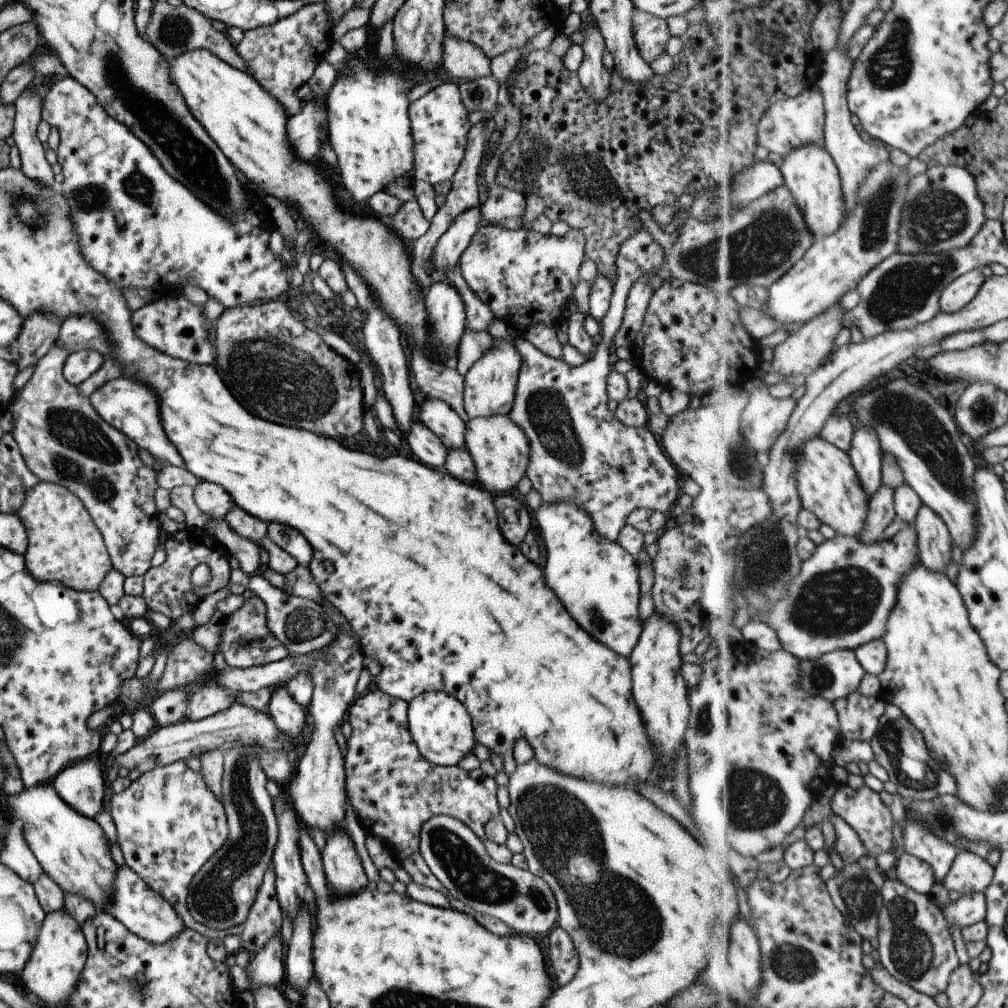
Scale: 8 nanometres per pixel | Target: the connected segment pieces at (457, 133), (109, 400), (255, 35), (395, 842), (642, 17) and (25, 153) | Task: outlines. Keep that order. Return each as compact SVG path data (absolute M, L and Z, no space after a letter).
M449 82L440 85L426 96L412 102L408 113L413 137L413 170L405 181L413 185L416 181L425 181L431 186L444 180L450 181L464 159L465 145L472 126L459 86Z
M115 378L98 388L90 397L92 407L96 413L115 430L122 432L139 449L147 451L156 462L156 468L161 468L158 463L184 467L184 462L177 454L177 449L166 438L160 418L158 418L158 400L150 392L150 388L142 386L132 378Z
M315 3L275 24L247 31L240 44L234 44L234 48L245 61L249 75L266 92L280 100L288 116L293 116L299 114L304 106L296 93L310 81L332 42L332 26L329 24L325 3Z
M380 690L368 692L366 696L358 696L354 700L347 717L347 722L351 727L351 735L347 738L346 756L343 756L346 776L345 788L350 804L356 813L356 818L360 823L360 828L368 836L379 837L384 842L384 845L388 846L388 850L392 852L396 862L406 870L414 883L439 892L445 892L444 886L426 865L419 850L420 830L423 823L432 816L445 815L460 820L476 834L480 841L484 840L483 846L485 850L490 852L489 856L496 863L511 864L513 853L506 845L500 845L488 840L484 832L484 825L490 818L500 816L495 779L490 778L488 774L484 774L480 769L466 772L458 765L444 767L425 760L419 754L410 732L407 730L408 706L409 704L404 700L393 698Z
M636 9L633 19L635 44L646 62L652 61L666 50L671 35L664 19Z
M25 89L15 105L15 120L12 138L15 146L20 150L22 159L21 170L27 178L43 183L47 187L56 189L58 187L51 165L45 158L45 146L42 146L37 136L37 129L44 108L42 98L32 90Z

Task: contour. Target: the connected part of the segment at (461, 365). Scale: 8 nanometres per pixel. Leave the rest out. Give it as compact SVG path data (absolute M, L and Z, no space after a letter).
M465 328L459 345L456 366L454 366L458 374L465 377L474 362L480 360L482 354L490 351L494 340L495 338L488 331L474 332Z

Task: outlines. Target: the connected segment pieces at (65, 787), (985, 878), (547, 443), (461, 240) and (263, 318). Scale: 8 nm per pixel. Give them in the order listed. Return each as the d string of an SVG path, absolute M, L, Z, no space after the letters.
M99 756L69 765L51 784L62 800L83 816L93 818L104 810L102 805L107 781Z
M959 850L954 867L942 885L962 896L986 893L995 883L996 874L996 867L994 868L986 857L973 851Z
M646 229L640 230L628 238L620 248L616 262L617 276L613 284L613 294L609 310L603 320L602 342L598 344L596 354L589 361L581 365L569 365L564 358L556 359L543 354L535 348L523 335L517 334L514 338L515 348L522 358L515 402L509 413L509 418L518 424L527 435L531 454L525 476L530 480L532 487L541 495L546 503L552 501L567 501L575 498L576 504L591 516L595 530L605 538L617 541L621 531L627 526L628 516L640 508L655 508L667 513L676 505L680 496L682 477L664 454L663 447L657 436L648 428L628 427L621 424L607 408L607 381L613 368L609 358L610 342L613 342L620 324L624 321L625 305L630 288L643 275L657 270L664 264L665 256L659 244L652 240Z
M481 204L464 212L437 243L432 260L433 268L438 268L438 277L441 279L449 281L445 273L459 265L462 254L476 234L480 220L483 219L480 207Z
M275 299L225 309L212 326L218 372L256 416L330 438L354 436L362 430L364 412L360 368L328 347L288 307Z

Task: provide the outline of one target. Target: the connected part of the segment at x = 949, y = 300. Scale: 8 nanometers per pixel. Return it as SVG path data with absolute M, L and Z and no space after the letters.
M980 269L968 272L952 282L941 296L944 313L958 313L968 307L979 296L988 278Z

